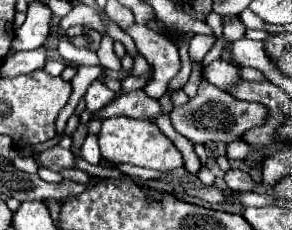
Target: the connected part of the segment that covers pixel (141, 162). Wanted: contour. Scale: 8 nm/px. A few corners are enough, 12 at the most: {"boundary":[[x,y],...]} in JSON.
{"boundary":[[107,118],[97,134],[113,164],[183,166],[181,152],[149,120]]}

